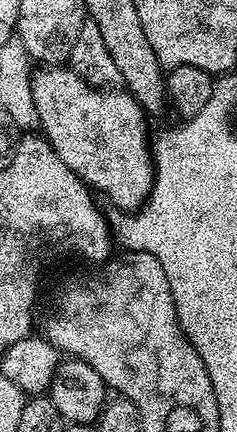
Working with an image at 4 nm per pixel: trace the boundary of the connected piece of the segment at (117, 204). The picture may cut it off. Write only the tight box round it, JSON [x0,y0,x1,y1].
[31,65,155,213]

